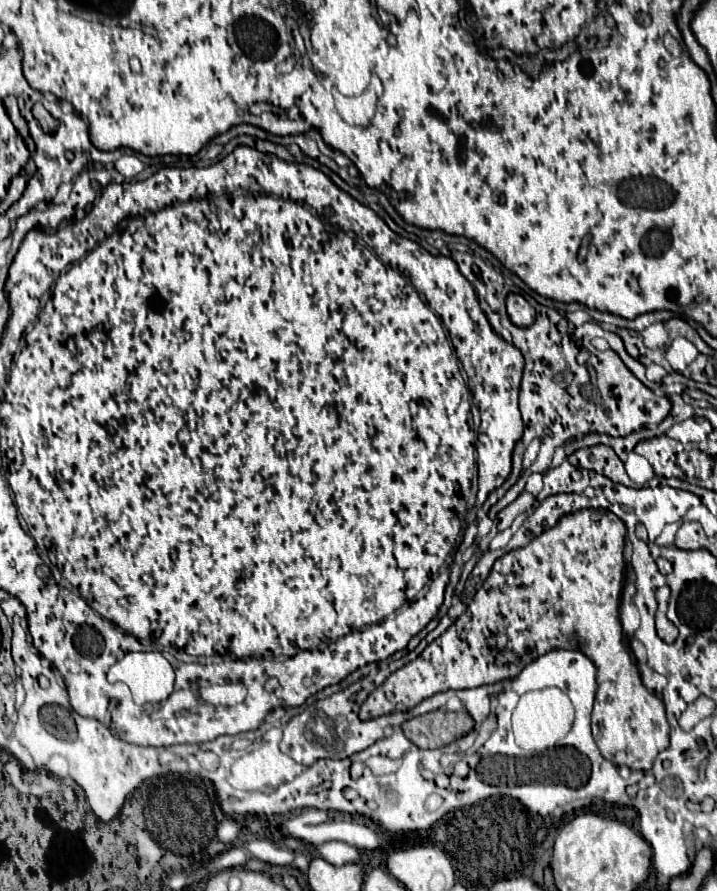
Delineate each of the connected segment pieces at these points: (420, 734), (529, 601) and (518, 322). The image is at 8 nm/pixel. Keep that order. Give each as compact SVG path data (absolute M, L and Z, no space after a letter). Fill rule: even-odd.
M432 711L414 717L402 725L404 735L420 749L440 749L468 735L474 729L474 719L464 711Z
M580 509L576 513L568 513L564 517L560 517L560 521L542 531L538 537L534 537L526 547L520 547L520 549L514 549L506 555L502 555L500 559L496 559L488 579L484 581L484 585L480 587L480 591L476 593L474 601L468 605L466 613L458 617L456 623L450 625L450 629L446 633L442 633L438 639L434 639L422 653L418 659L410 661L408 665L404 665L402 669L394 671L380 687L376 687L368 699L362 703L360 707L360 719L362 721L368 721L368 719L376 719L376 717L382 717L382 715L388 715L388 713L396 713L396 711L408 711L412 709L412 705L418 705L418 699L420 699L420 691L422 691L422 699L428 699L432 697L432 693L438 693L438 691L446 691L446 689L474 689L474 687L480 687L480 685L492 685L492 683L498 683L498 681L504 681L504 679L514 679L528 663L532 663L534 659L538 659L540 655L546 655L548 651L552 649L580 649L590 661L594 661L596 665L596 683L598 683L598 689L600 693L596 693L596 701L594 701L594 711L592 711L592 735L594 735L594 741L600 749L600 753L616 763L616 765L626 765L630 769L640 769L640 771L650 771L652 769L652 763L656 759L656 755L660 751L664 751L668 747L668 721L666 721L666 713L664 713L664 703L662 699L648 691L642 683L642 677L640 677L640 671L636 667L636 663L632 661L632 655L628 651L628 645L626 645L626 639L624 639L624 631L622 631L622 623L620 623L620 615L618 615L618 607L620 607L620 593L622 593L622 583L624 583L624 569L626 569L626 563L624 563L624 535L626 535L626 527L624 523L608 509ZM498 633L506 633L508 641L506 641L506 653L508 657L500 657L498 661L498 653L494 647L490 647L490 637L492 635L498 635Z
M510 293L506 297L506 309L508 309L510 321L516 327L528 327L528 325L534 323L534 309L532 309L532 305L522 295Z

